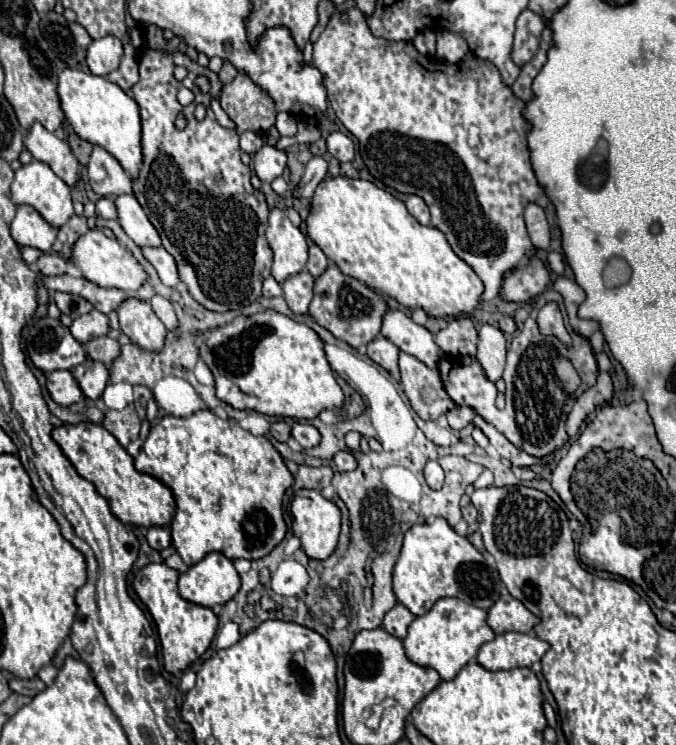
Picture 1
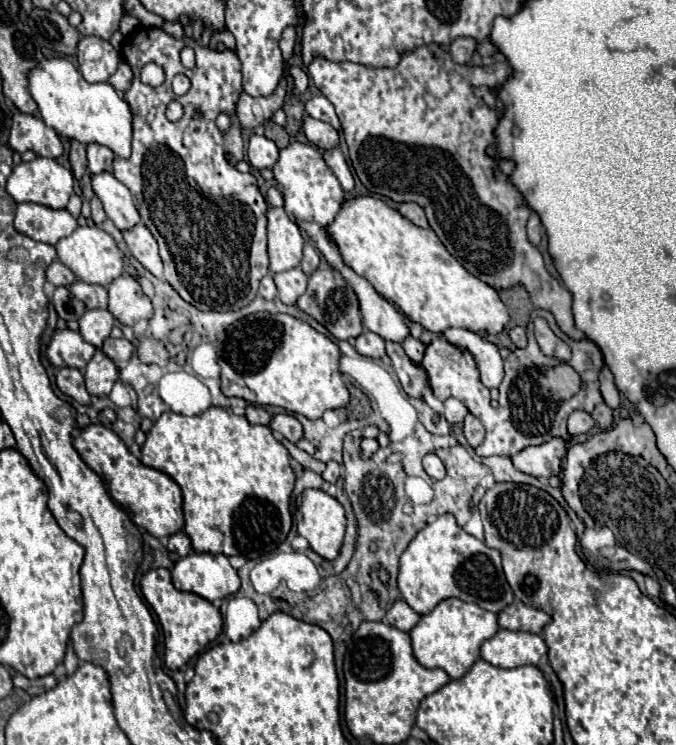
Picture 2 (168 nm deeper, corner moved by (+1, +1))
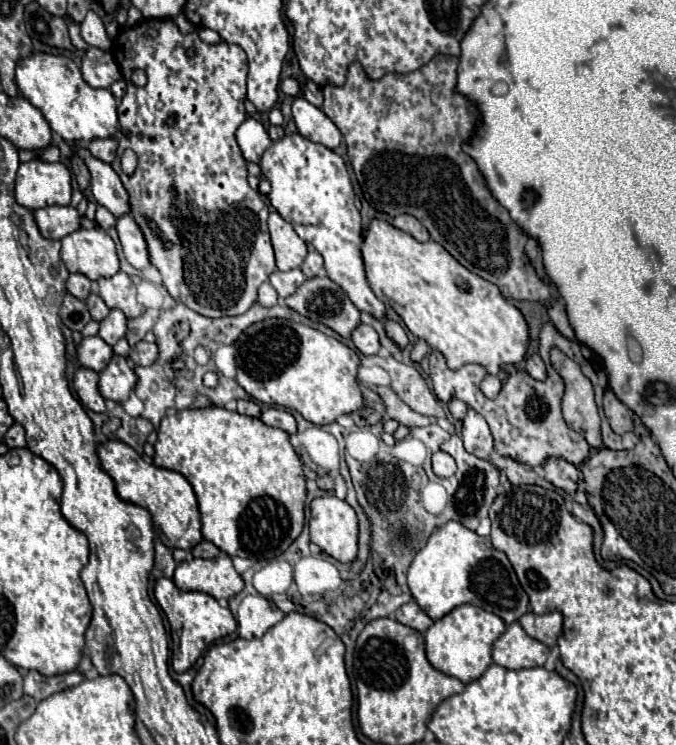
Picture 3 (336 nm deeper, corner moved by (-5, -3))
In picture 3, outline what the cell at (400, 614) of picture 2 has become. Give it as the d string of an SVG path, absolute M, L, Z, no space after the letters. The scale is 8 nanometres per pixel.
M413 600L407 602L407 604L403 604L401 608L397 608L395 618L397 618L401 624L405 624L405 626L409 626L409 628L421 632L421 634L433 624L433 620L431 620L431 618L417 606L417 602L413 602Z

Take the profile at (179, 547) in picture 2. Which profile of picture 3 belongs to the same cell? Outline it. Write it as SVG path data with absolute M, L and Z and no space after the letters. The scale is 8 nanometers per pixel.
M203 540L201 544L197 544L197 546L191 550L191 554L193 554L195 558L215 558L215 556L221 554L221 550L219 550L213 542Z

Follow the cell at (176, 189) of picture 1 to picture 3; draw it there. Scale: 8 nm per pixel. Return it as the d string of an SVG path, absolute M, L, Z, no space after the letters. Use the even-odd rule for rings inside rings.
M141 20L135 26L123 26L119 30L111 52L121 66L123 80L127 82L127 92L117 108L118 148L111 166L129 192L131 216L145 236L151 264L161 272L169 294L201 316L221 318L247 312L257 302L257 288L277 270L277 266L267 232L267 202L247 184L247 164L235 140L239 124L247 118L243 106L247 56L243 48L227 42L209 46L201 42L197 32L183 34L173 20ZM191 46L195 56L187 56L187 48ZM135 68L143 68L147 74L147 84L143 88L131 82L131 72ZM169 114L175 114L173 126L167 124ZM125 148L131 148L139 158L133 176L123 174L121 170ZM143 214L157 222L165 240L173 242L169 250L165 250L155 232L147 228Z

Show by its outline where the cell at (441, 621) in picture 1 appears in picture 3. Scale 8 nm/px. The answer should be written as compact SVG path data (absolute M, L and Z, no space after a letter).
M463 604L451 610L447 616L435 620L435 624L425 632L425 646L427 646L427 660L443 674L455 676L461 682L477 680L493 662L491 648L493 642L505 632L505 622L473 604Z

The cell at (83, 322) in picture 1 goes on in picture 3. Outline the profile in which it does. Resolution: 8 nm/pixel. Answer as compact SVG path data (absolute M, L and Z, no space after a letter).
M111 310L111 314L101 320L99 326L99 336L113 346L117 340L121 340L127 334L127 316L121 310Z

